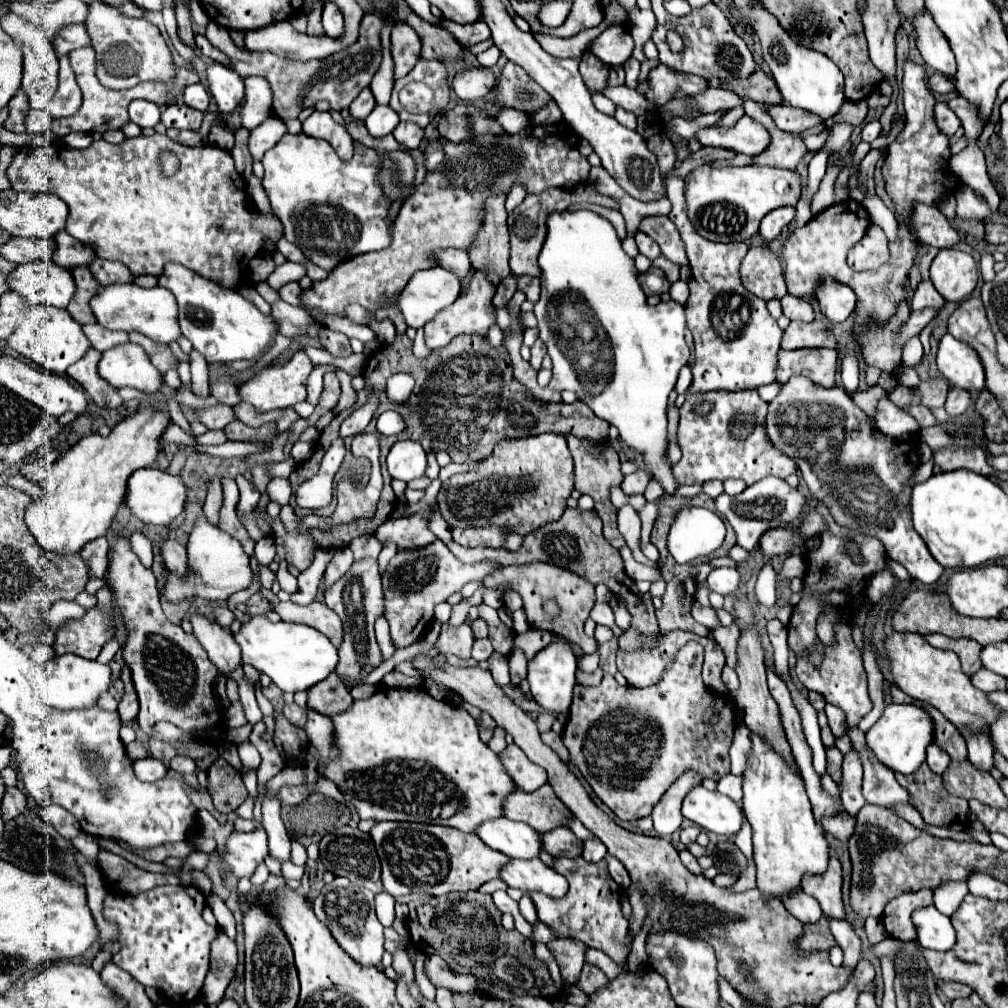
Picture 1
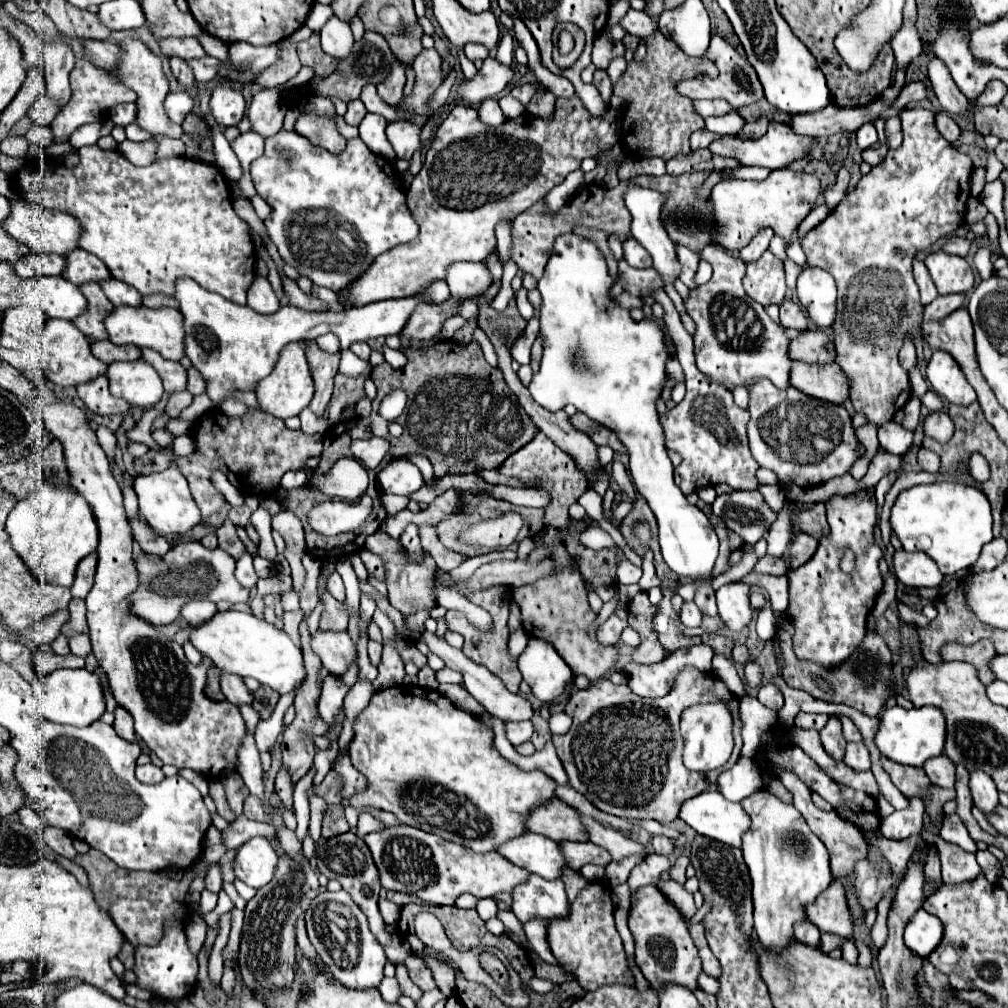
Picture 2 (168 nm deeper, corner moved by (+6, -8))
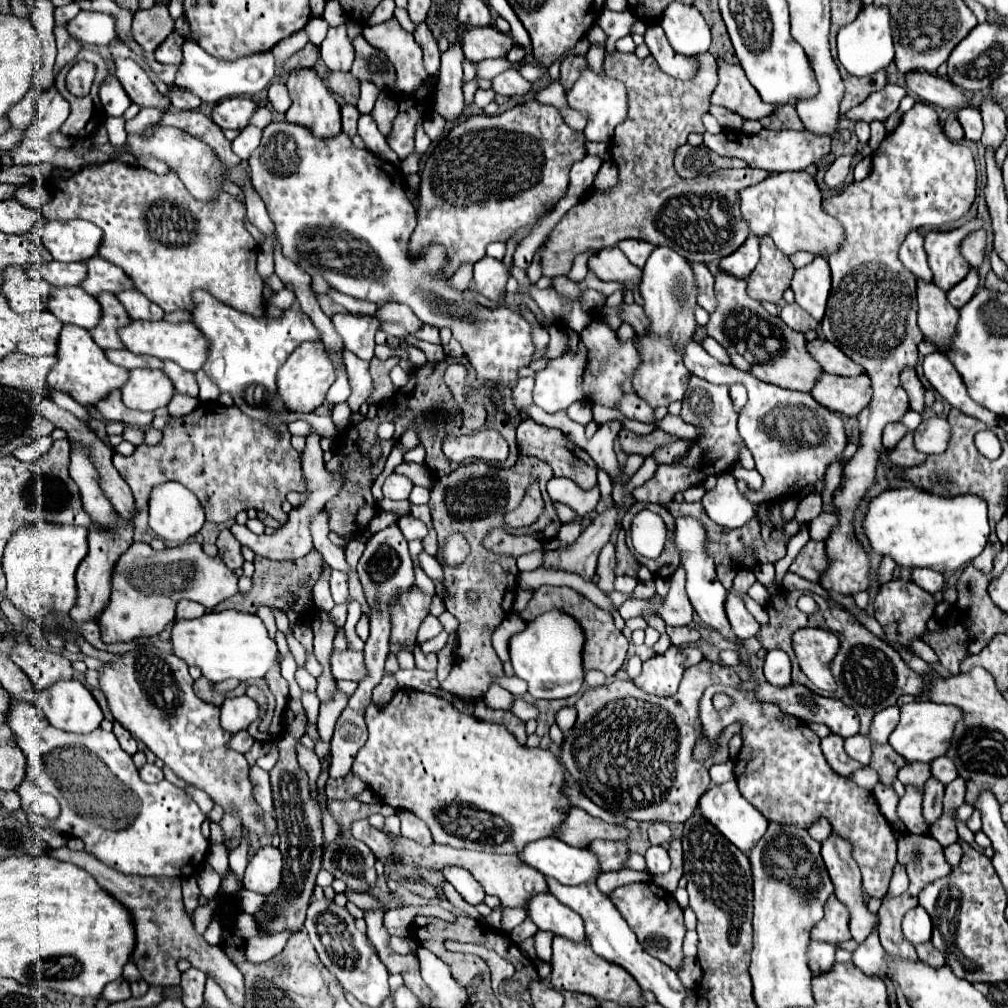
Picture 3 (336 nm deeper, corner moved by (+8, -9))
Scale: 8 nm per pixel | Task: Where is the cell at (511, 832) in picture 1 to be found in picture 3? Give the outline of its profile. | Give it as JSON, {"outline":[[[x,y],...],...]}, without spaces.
{"outline":[[[557,837],[527,843],[527,849],[523,849],[519,857],[525,865],[531,865],[545,877],[553,877],[563,885],[579,885],[601,873],[591,851],[561,843]]]}

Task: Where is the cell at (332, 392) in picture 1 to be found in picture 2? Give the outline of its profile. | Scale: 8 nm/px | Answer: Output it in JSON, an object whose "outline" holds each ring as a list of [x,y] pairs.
{"outline":[[[337,374],[335,376],[335,390],[333,390],[333,398],[329,402],[329,424],[337,424],[337,420],[341,418],[341,410],[345,410],[349,404],[359,402],[361,398],[365,398],[365,380],[369,376],[345,376],[345,374]]]}

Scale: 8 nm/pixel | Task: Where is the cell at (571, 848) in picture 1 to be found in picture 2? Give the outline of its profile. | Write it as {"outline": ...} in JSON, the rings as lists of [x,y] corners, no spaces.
{"outline":[[[561,842],[567,866],[573,870],[579,870],[585,864],[599,864],[607,866],[611,862],[611,856],[605,848],[593,844],[593,842]]]}

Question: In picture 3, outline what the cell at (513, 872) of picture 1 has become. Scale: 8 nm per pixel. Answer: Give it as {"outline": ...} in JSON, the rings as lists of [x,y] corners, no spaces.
{"outline":[[[547,891],[543,895],[533,895],[527,903],[527,913],[529,913],[531,921],[543,931],[563,935],[571,941],[585,939],[583,919],[573,909],[559,903],[559,899],[555,899],[555,895],[551,895],[551,891]]]}

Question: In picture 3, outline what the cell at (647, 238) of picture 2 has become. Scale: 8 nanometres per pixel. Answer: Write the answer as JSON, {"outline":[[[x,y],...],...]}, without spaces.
{"outline":[[[655,247],[653,255],[647,259],[643,267],[643,279],[641,279],[641,297],[643,297],[643,309],[647,317],[651,319],[651,333],[647,337],[641,337],[639,341],[639,353],[643,357],[643,363],[635,371],[633,377],[633,389],[641,399],[645,399],[653,409],[661,405],[669,405],[673,401],[683,399],[683,393],[687,389],[691,373],[683,365],[683,359],[675,347],[677,341],[691,339],[697,323],[693,319],[693,307],[697,305],[697,285],[693,279],[693,271],[681,255],[677,255],[673,249],[667,247]]]}

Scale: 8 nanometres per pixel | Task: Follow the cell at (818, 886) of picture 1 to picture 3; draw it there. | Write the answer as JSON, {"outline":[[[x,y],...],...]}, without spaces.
{"outline":[[[831,895],[831,899],[827,899],[825,917],[813,927],[811,939],[833,943],[833,945],[851,939],[849,911],[843,903],[839,903],[839,899],[835,899],[835,895]]]}

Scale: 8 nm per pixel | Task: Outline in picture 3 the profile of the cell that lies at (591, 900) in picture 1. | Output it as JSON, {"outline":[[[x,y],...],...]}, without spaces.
{"outline":[[[555,935],[551,967],[553,967],[551,983],[559,991],[563,991],[563,989],[579,991],[579,993],[587,993],[595,999],[603,999],[603,1001],[609,999],[609,1001],[617,1001],[621,1005],[631,1005],[631,1007],[641,1007],[645,1003],[635,979],[631,979],[631,975],[627,975],[627,971],[623,971],[623,967],[615,967],[615,963],[607,963],[607,959],[599,959],[599,955],[595,955],[591,951],[591,943],[587,943],[587,939],[583,939],[579,943],[571,943],[569,939]]]}

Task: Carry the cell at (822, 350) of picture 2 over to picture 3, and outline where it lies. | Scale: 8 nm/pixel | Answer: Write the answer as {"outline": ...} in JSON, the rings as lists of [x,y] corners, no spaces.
{"outline":[[[823,337],[809,341],[807,351],[823,367],[825,373],[831,373],[831,375],[861,375],[861,373],[865,373],[863,367],[853,363],[839,347],[835,347],[833,343],[829,343]]]}

